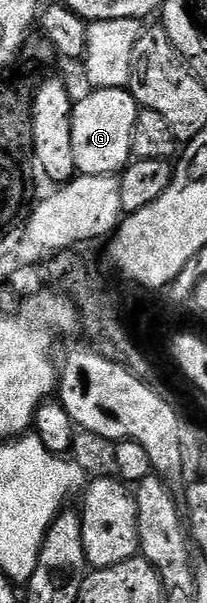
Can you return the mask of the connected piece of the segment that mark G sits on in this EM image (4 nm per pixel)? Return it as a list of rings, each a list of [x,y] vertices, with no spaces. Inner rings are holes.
[[[130,88],[90,90],[88,97],[74,102],[71,111],[73,127],[73,159],[76,170],[82,175],[119,175],[131,164],[133,123],[137,123],[139,104],[133,99]]]

